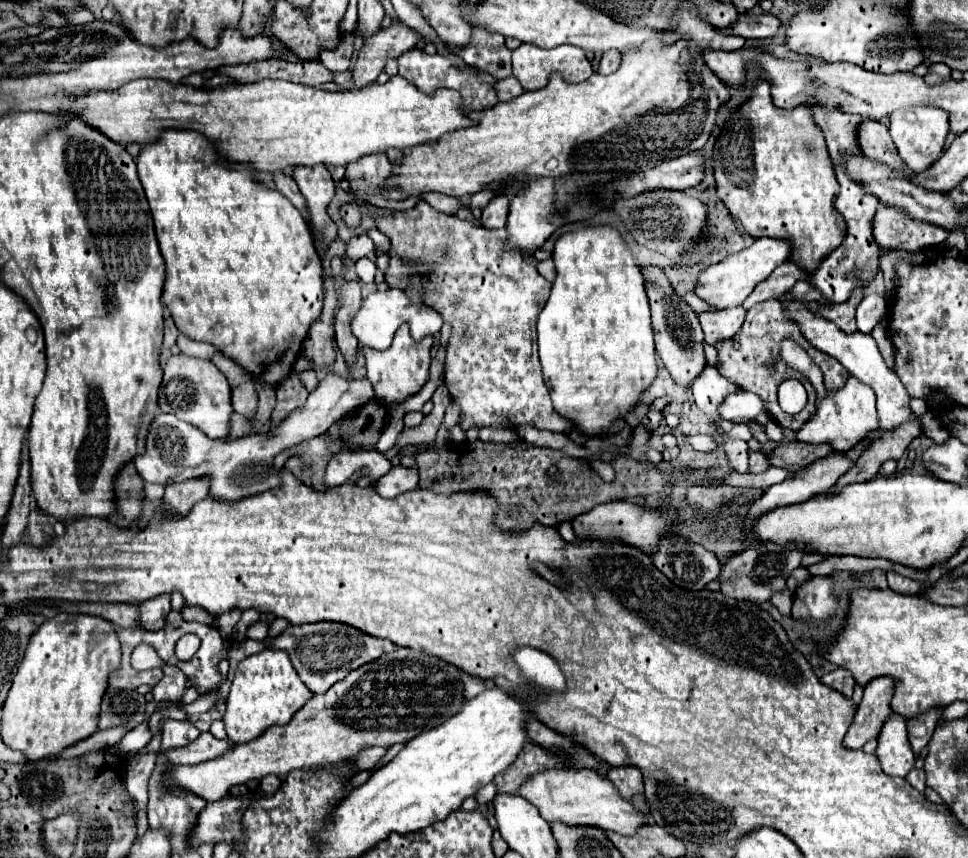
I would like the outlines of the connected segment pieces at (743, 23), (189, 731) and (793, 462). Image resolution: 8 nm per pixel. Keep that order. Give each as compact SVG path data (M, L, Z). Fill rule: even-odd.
M744 13L734 23L732 31L726 29L724 33L740 35L744 39L766 39L766 37L774 37L780 31L780 27L782 27L780 19L772 13L760 13L760 15Z
M164 717L164 721L162 721L162 747L160 749L166 751L166 749L174 749L174 747L184 747L184 745L192 743L198 735L200 735L200 731L188 719L176 721L176 719Z
M792 441L786 445L778 445L772 455L768 455L770 465L786 467L790 471L798 471L800 467L810 465L816 459L828 457L832 453L832 447L828 443L802 443L802 441Z

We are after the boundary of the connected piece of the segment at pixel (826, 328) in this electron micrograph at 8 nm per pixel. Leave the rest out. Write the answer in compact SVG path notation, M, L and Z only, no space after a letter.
M788 297L784 299L784 307L786 307L790 319L794 319L794 321L800 325L800 331L808 337L808 341L810 341L816 349L820 349L820 351L836 357L836 359L848 369L850 375L854 375L854 377L856 377L858 381L862 381L864 385L872 387L874 393L876 393L878 427L876 427L866 439L862 439L862 443L864 443L864 445L870 445L870 443L872 443L876 437L880 437L884 431L892 431L894 427L898 427L898 425L902 425L902 423L908 423L908 421L918 421L918 423L920 423L920 417L910 409L910 399L912 399L912 397L908 395L906 387L900 383L898 375L896 375L890 367L886 367L886 363L884 363L884 359L882 359L882 355L880 355L880 351L878 351L876 341L872 339L872 335L864 335L864 333L844 335L836 325L832 325L832 323L826 321L826 319L822 319L820 315L812 315L804 305L806 305L806 303L802 303L802 301L794 301L794 299L788 299Z

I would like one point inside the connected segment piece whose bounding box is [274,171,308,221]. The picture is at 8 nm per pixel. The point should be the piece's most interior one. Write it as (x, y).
(287, 185)

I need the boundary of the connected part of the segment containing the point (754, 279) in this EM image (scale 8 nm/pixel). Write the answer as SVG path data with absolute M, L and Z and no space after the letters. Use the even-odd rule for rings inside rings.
M754 239L754 243L746 249L742 249L736 255L726 257L724 261L710 265L700 277L698 277L698 285L696 285L696 295L708 303L712 303L714 307L720 309L728 309L728 307L738 307L742 305L742 301L752 293L752 289L768 279L768 275L784 261L788 261L792 255L792 243L784 241L784 239Z

